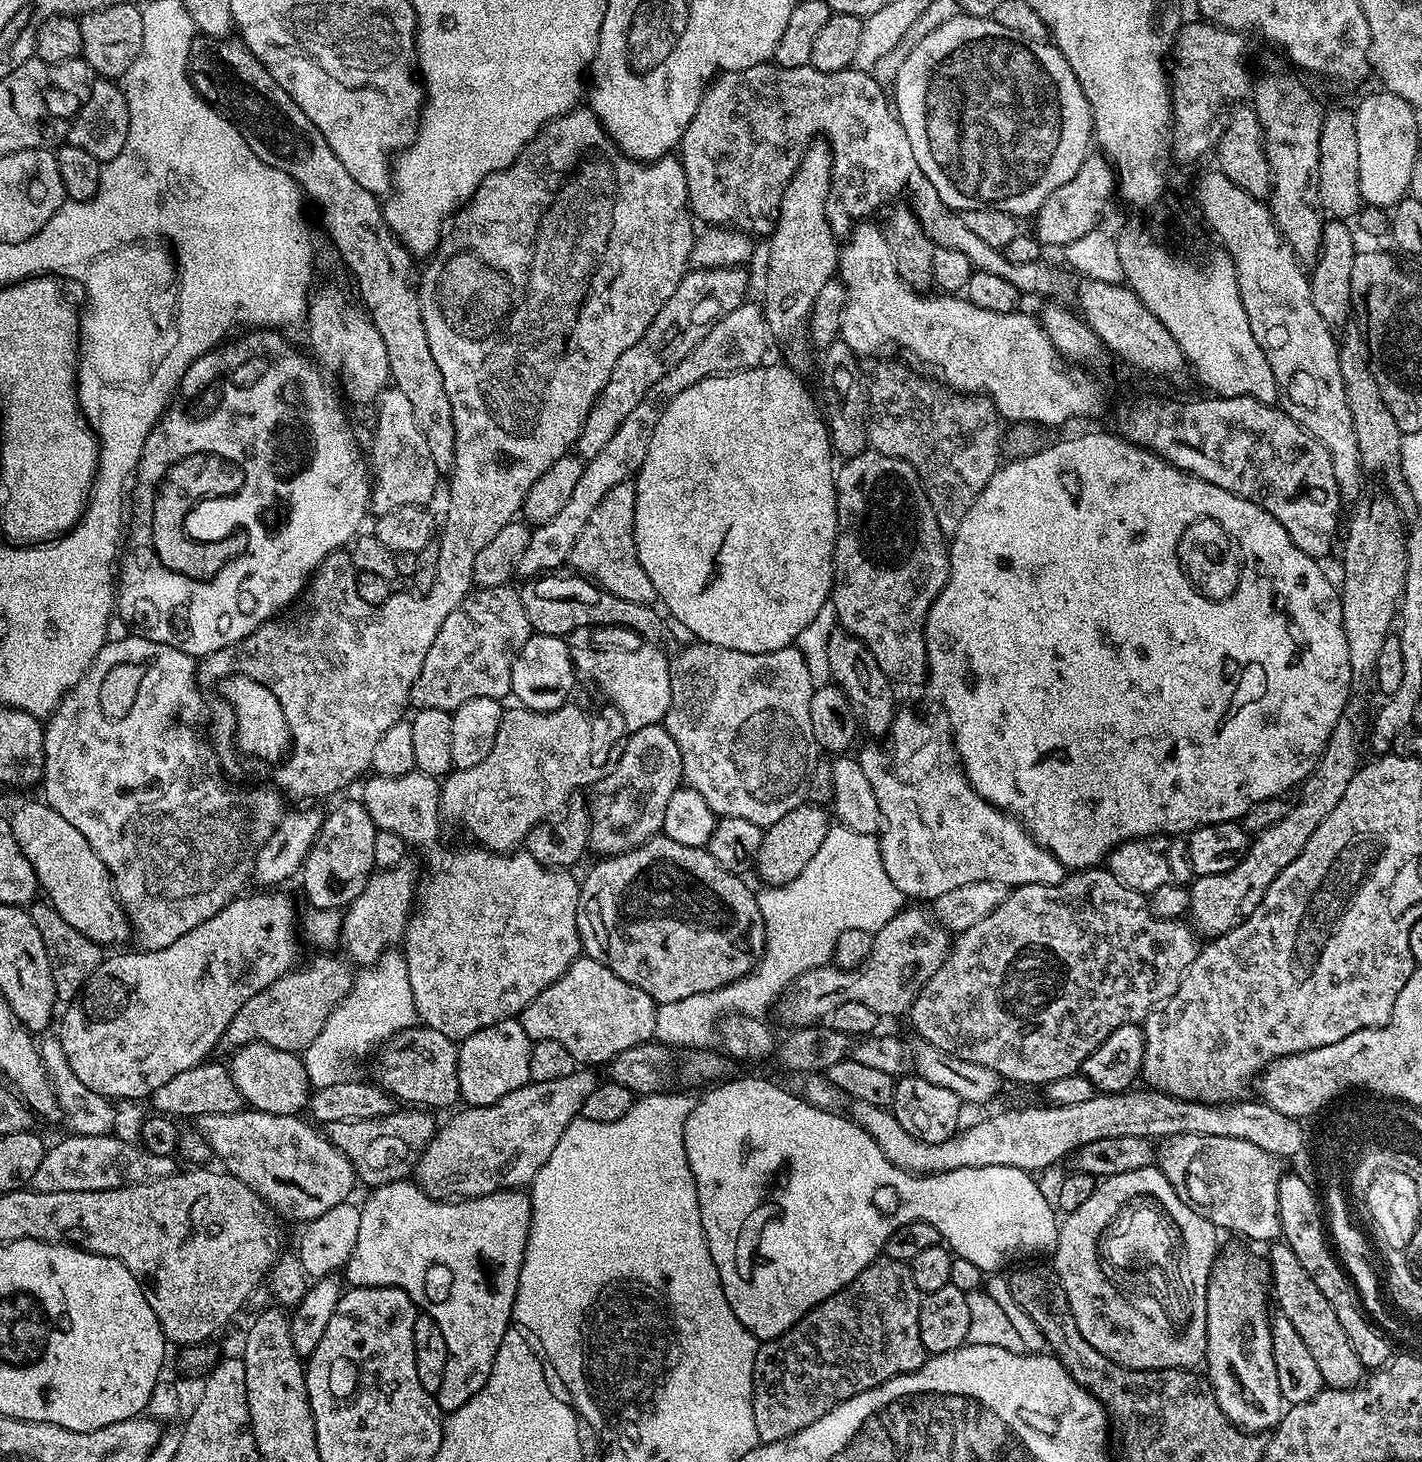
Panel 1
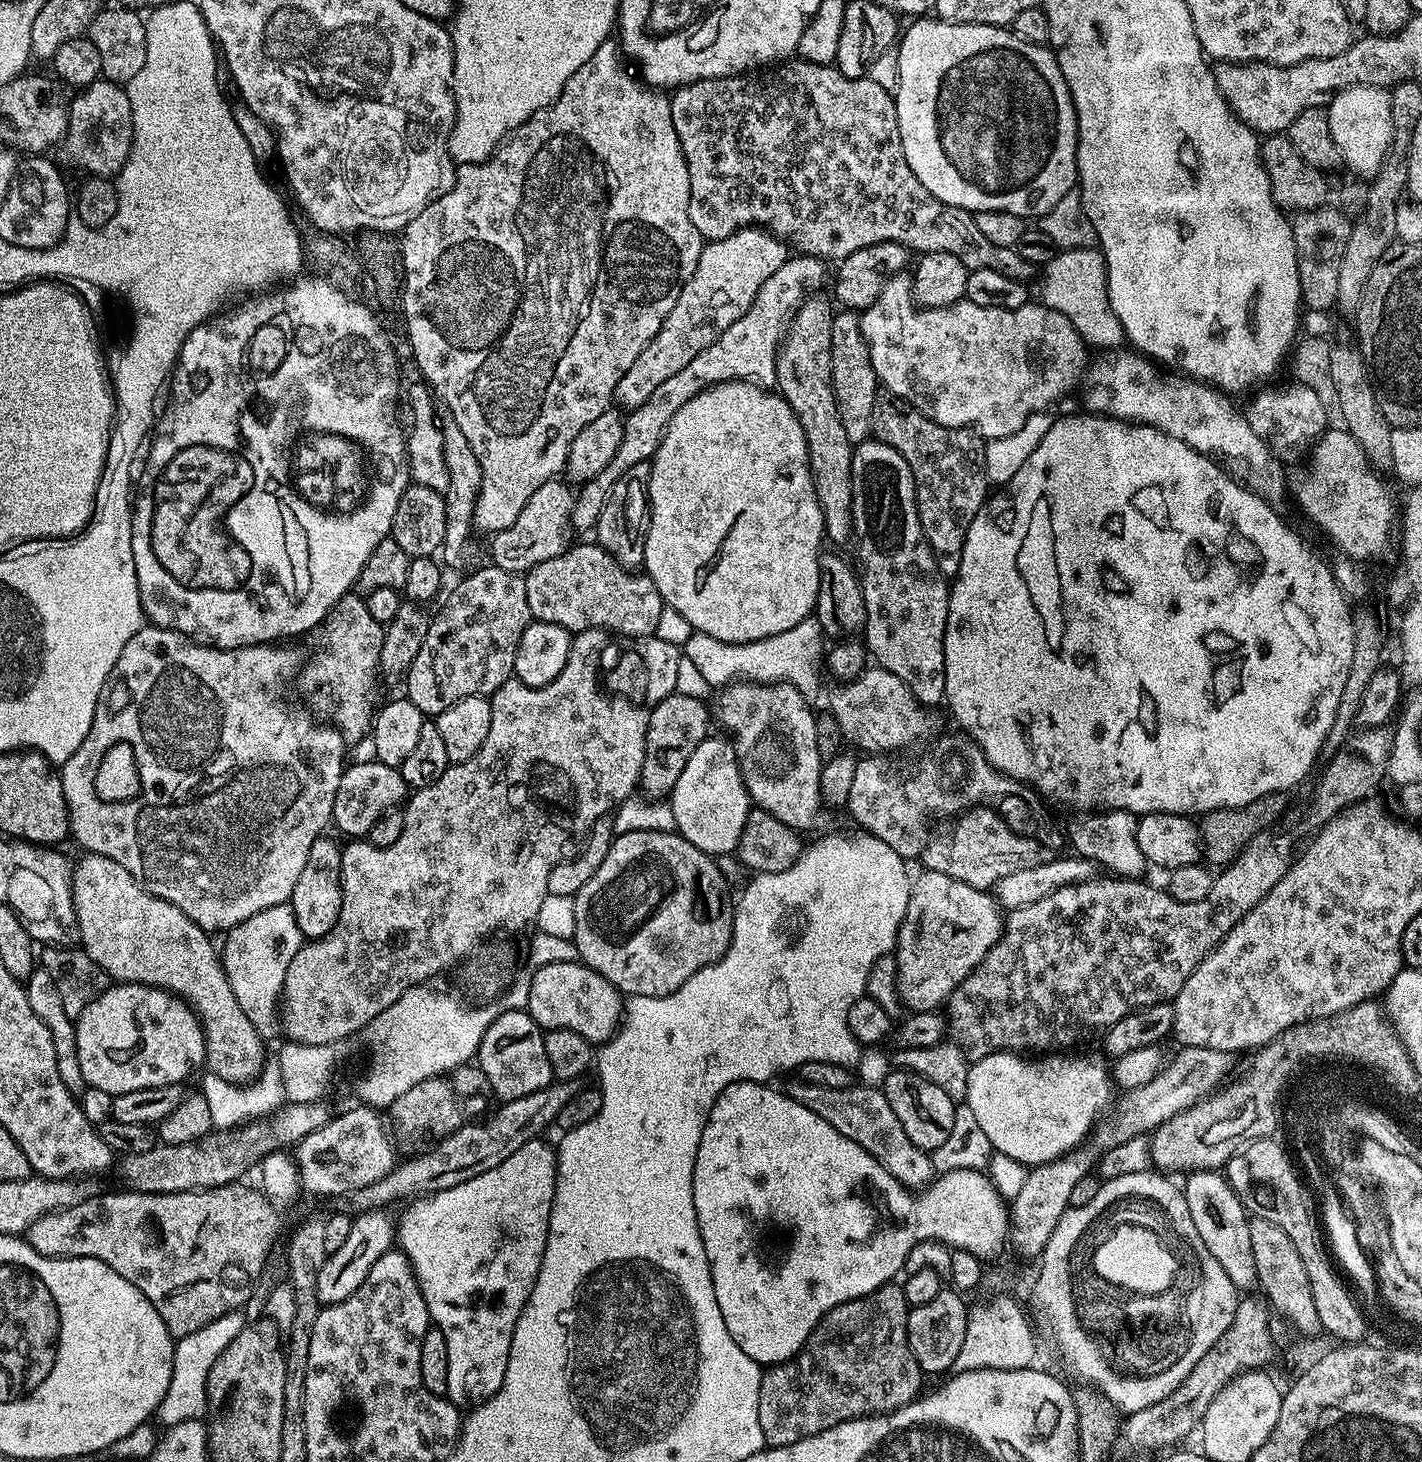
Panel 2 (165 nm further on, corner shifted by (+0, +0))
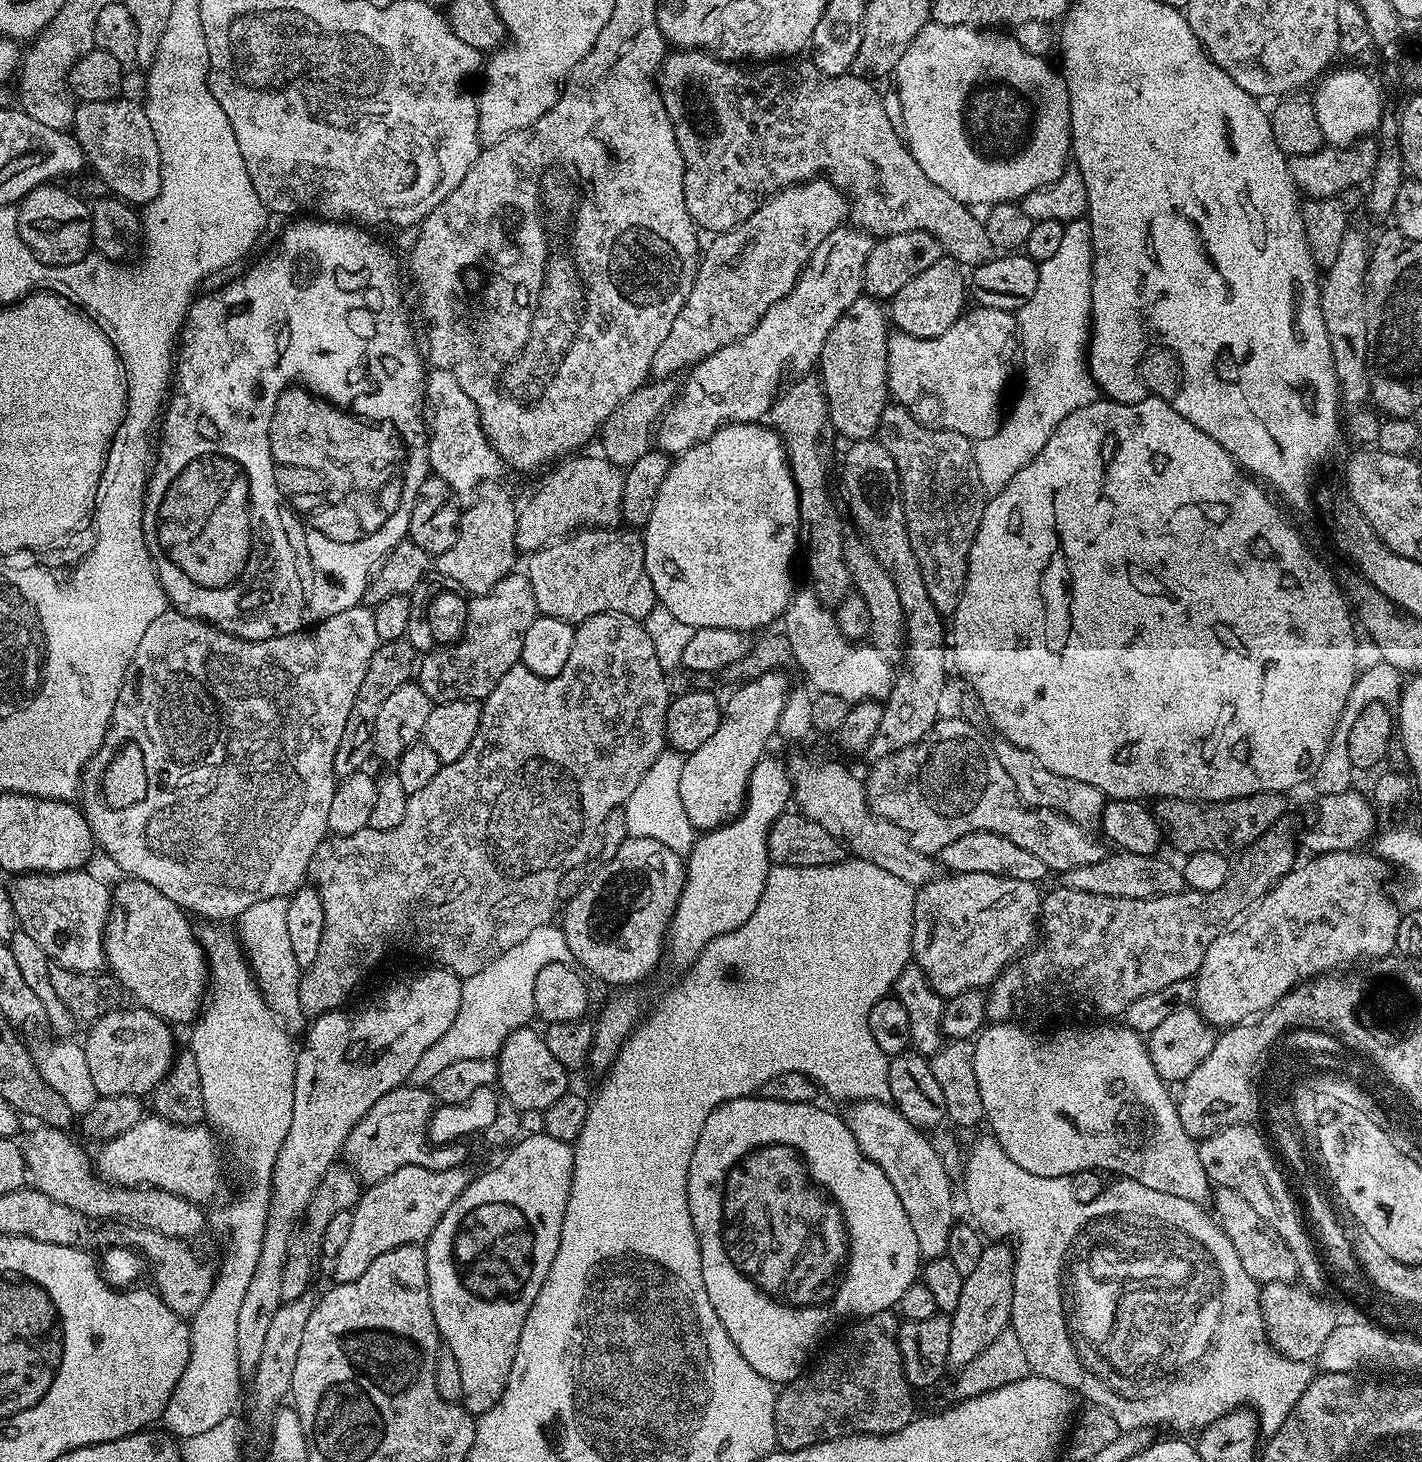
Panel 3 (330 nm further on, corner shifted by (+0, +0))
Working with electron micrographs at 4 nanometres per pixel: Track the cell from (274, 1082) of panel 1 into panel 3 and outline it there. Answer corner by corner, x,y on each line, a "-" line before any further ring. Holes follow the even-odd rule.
124,878
117,888
111,889
112,905
108,911
108,921
104,927
104,959
106,968
116,977
121,989
133,996
135,1003
152,1012
155,1016
171,1022
173,1025
191,1025
200,1015
206,999
206,989
210,984
208,958
200,944
197,929
192,929
193,921
189,913
179,908
162,890
154,890
141,880

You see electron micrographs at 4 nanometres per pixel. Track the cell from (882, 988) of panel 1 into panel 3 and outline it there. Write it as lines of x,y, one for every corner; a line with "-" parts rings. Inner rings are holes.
969,872
940,874
929,884
919,885
914,902
912,955
937,994
949,998
968,989
983,989
1000,977
1016,957
1033,947
1040,923
1042,892
1038,889
1036,884
1018,878

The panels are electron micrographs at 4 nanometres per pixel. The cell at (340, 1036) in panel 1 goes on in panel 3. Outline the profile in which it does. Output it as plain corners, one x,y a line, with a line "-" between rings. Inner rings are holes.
553,922
530,930
518,946
510,946
506,954
498,954
494,962
482,966
478,974
463,977
460,989
462,1002
458,1006
458,1018
450,1022
450,1030
438,1038
424,1054
418,1058
410,1077
417,1086
431,1085
434,1074
440,1073
450,1062
462,1058
492,1058
499,1053
504,1039
515,1030
529,1023
530,1005
534,998
534,978
542,966
551,964
572,964
570,946
566,946
564,929

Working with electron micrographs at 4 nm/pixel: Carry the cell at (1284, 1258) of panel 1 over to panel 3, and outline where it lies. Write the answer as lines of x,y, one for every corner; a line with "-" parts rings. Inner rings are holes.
1216,1188
1214,1201
1216,1200
1215,1211
1218,1213
1218,1223
1220,1229
1230,1238
1230,1243
1234,1245
1234,1250
1238,1250
1238,1258
1242,1258
1242,1267
1250,1278
1254,1278
1261,1285
1270,1282
1293,1283
1299,1277
1300,1271
1294,1262
1294,1254
1290,1254
1290,1246
1282,1242
1278,1230
1266,1222
1266,1218
1261,1218
1257,1212
1238,1194
1229,1188

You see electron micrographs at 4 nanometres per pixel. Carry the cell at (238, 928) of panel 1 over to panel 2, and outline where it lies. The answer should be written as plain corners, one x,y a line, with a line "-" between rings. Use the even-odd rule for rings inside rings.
113,983
101,996
96,996
94,1002
90,1002
86,1006
86,1010
82,1010
80,1016
75,1017
74,1023
76,1026
76,1057
78,1058
78,1066
82,1066
82,1078
85,1085
90,1088
97,1088
98,1090
106,1090
106,1094
110,1094
112,1097
118,1094
130,1094
130,1090
146,1090
150,1086
166,1086
167,1084
183,1085
185,1083
184,1079
199,1064
201,1067
205,1063
204,1029
199,1016
179,996
163,988
152,988
148,984

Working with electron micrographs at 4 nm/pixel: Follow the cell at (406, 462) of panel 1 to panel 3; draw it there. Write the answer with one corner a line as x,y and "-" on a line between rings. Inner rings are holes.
436,366
427,373
424,381
424,390
426,393
426,404
430,409
430,435
428,437
428,466
431,475
442,478
450,486
450,490
456,496
461,505
467,506
472,503
476,489
485,482
492,482
497,479
496,476
502,468
500,455
493,450
488,436
484,432
484,427
480,421
478,410
474,402
470,402
470,396
462,386
458,386
458,378
450,370

